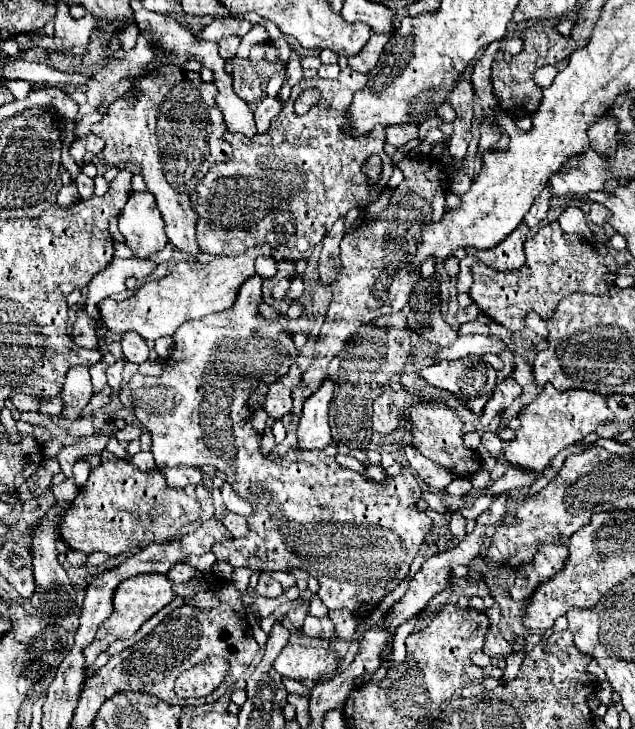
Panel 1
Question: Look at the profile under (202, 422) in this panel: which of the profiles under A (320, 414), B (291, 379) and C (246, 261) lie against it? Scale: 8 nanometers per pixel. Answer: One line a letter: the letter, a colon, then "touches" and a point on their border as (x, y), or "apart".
A: touches (308, 450)
B: touches (283, 375)
C: touches (217, 311)

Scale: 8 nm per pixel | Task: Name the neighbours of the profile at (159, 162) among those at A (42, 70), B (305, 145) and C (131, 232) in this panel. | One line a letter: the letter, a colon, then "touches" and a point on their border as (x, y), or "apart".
A: apart
B: touches (196, 186)
C: touches (160, 213)

